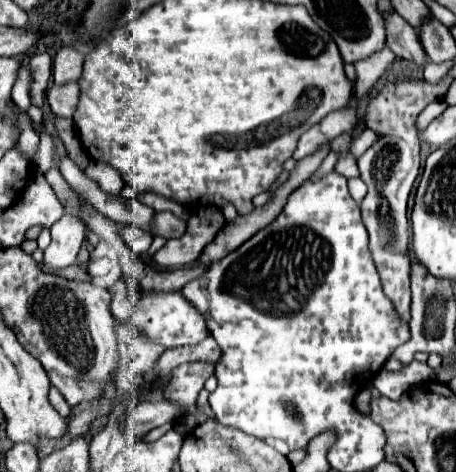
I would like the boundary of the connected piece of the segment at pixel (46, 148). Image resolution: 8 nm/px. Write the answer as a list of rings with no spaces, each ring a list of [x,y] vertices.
[[[42,130],[40,132],[40,148],[38,148],[38,154],[34,158],[34,164],[36,164],[36,170],[42,170],[46,172],[50,166],[52,166],[52,138]]]

